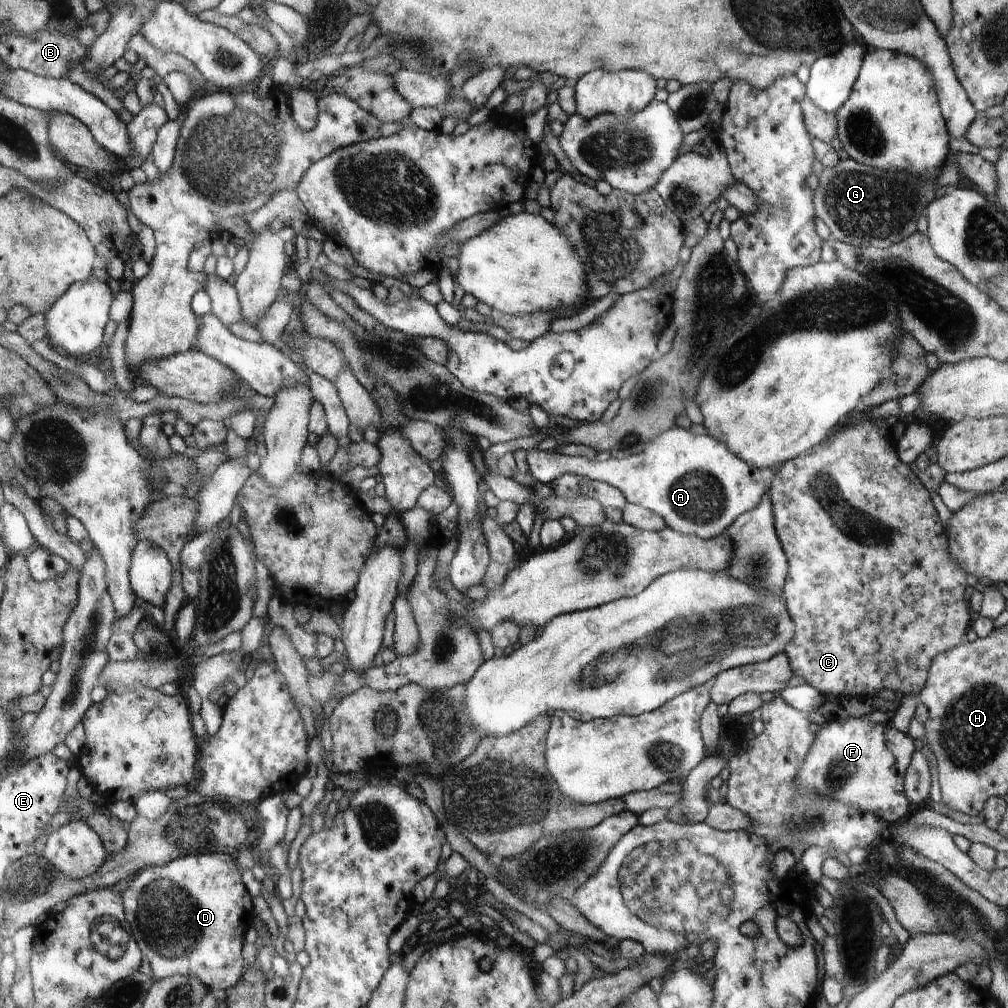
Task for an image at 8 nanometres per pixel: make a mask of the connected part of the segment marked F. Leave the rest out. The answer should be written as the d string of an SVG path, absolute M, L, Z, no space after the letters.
M870 718L825 720L814 738L813 746L810 746L798 780L816 794L877 815L891 828L903 822L913 807L905 794L905 776L914 753L912 737L908 733L870 722Z

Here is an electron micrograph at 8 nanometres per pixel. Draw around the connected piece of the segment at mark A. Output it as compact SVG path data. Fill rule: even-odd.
M674 426L654 438L641 453L628 458L600 461L584 456L560 455L537 447L526 450L532 476L549 484L565 474L588 477L618 487L628 503L648 508L680 534L696 534L710 540L718 538L741 516L756 508L768 490L761 470L744 462L723 442L710 435L696 435Z

